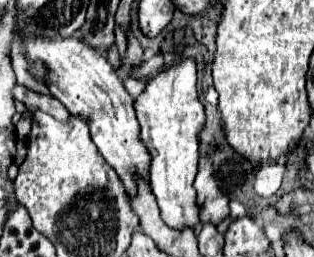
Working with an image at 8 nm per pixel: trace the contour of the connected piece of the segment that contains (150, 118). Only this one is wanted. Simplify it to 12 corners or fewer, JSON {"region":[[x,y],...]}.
{"region":[[193,58],[135,98],[151,192],[173,230],[195,230],[205,122]]}

